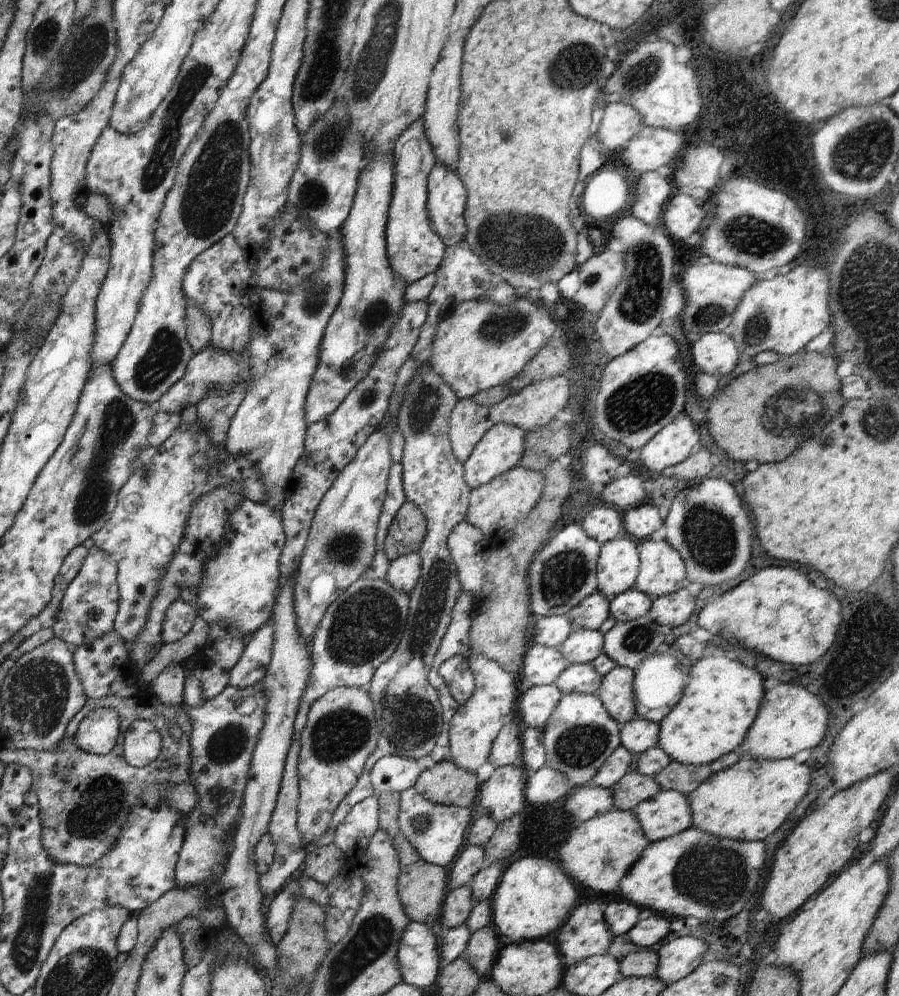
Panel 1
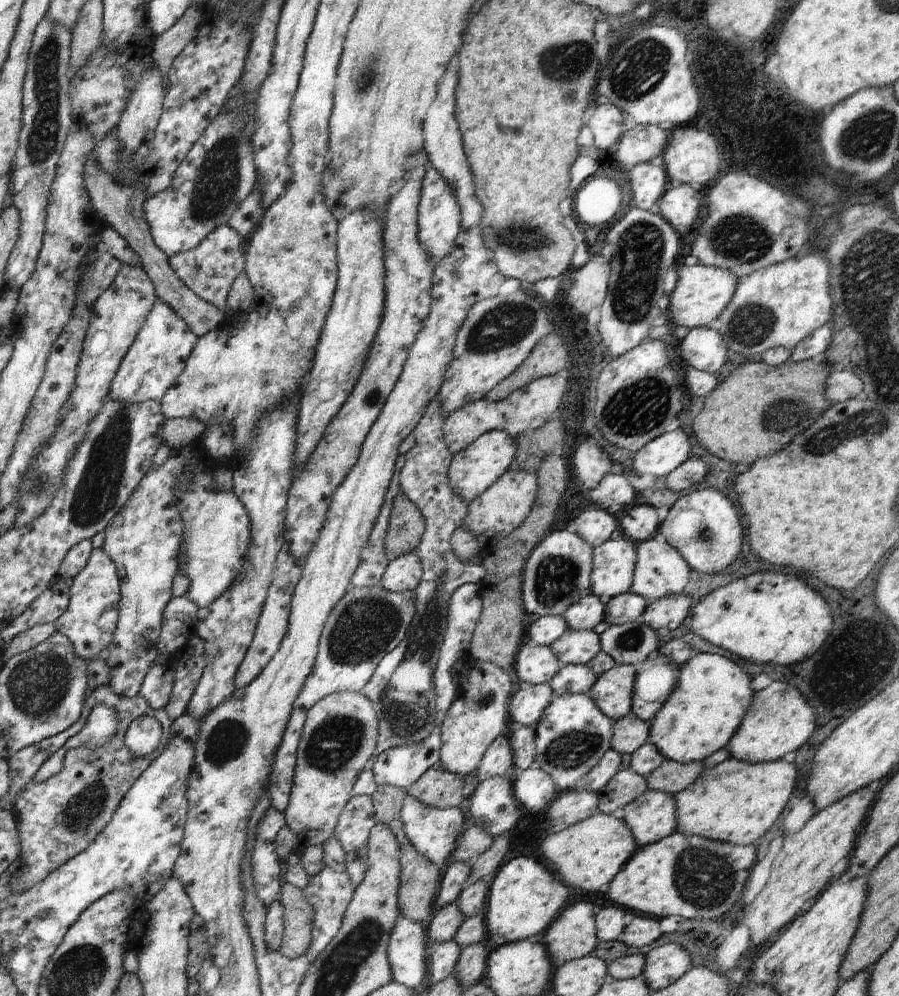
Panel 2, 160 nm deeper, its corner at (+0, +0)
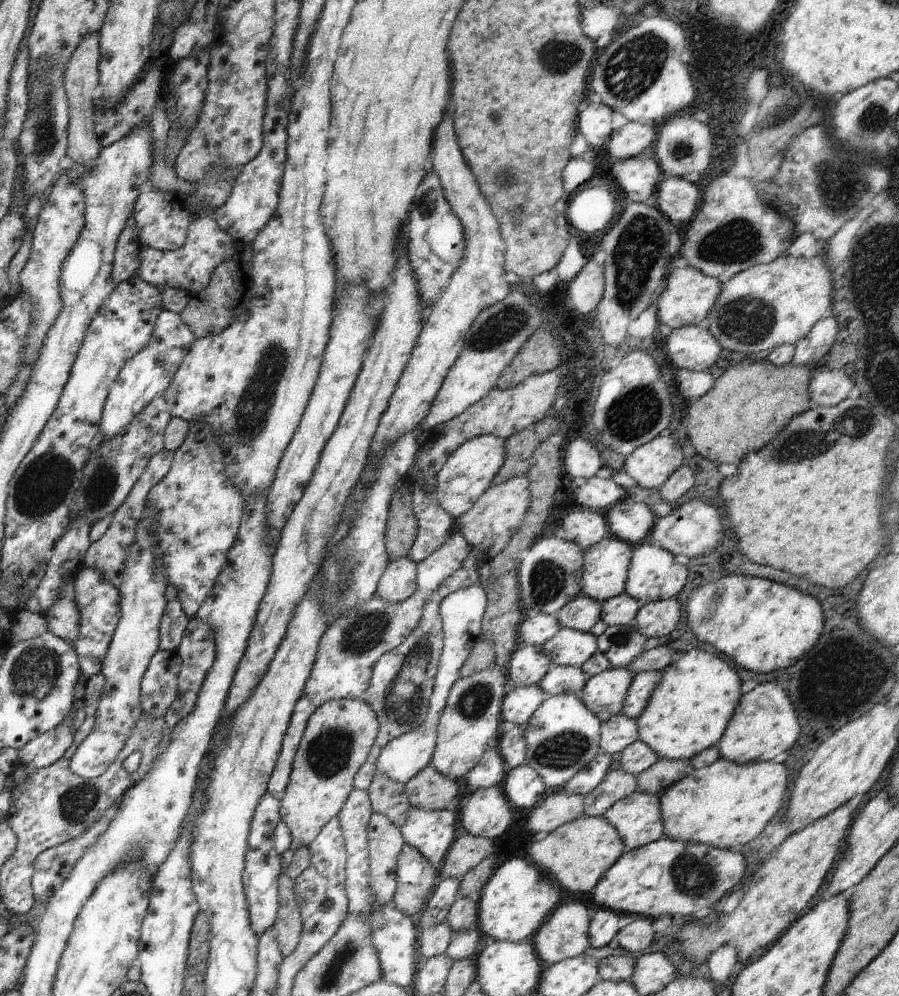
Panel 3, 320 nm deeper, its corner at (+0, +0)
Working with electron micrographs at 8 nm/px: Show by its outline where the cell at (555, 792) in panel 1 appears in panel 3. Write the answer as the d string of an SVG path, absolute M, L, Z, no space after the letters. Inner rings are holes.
M527 764L508 769L501 786L511 806L524 810L534 808L551 792L540 775Z

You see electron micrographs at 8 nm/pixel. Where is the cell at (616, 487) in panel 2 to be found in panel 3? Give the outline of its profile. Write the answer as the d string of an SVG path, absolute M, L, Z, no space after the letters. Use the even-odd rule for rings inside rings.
M590 477L586 483L577 487L573 494L574 500L583 506L584 509L590 509L599 512L606 510L613 504L622 500L625 496L625 489L618 485L611 477L601 478Z

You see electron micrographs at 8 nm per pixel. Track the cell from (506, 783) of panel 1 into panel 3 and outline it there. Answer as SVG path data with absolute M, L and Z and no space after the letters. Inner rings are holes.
M501 785L478 789L459 806L464 830L475 837L493 841L508 830L512 806Z

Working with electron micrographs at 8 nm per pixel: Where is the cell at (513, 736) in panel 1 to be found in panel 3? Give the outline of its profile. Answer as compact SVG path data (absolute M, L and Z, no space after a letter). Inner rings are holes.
M492 744L478 759L478 764L465 776L467 786L472 793L501 785L508 768L495 744Z

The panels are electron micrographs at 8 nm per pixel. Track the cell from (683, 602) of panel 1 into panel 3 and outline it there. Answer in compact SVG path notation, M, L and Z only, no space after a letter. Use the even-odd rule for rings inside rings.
M675 597L650 601L642 605L628 626L632 626L647 639L668 636L682 618L682 606Z

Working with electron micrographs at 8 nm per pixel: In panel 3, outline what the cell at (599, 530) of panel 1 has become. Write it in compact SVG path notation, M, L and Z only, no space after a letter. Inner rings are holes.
M582 509L571 512L562 518L558 536L564 540L579 544L583 549L600 542L609 526L603 512Z

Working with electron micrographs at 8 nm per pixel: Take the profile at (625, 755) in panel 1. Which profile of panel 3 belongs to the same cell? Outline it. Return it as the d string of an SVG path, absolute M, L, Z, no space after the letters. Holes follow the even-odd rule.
M598 753L581 771L578 771L562 786L567 793L586 796L604 780L610 771L612 757L606 753Z

